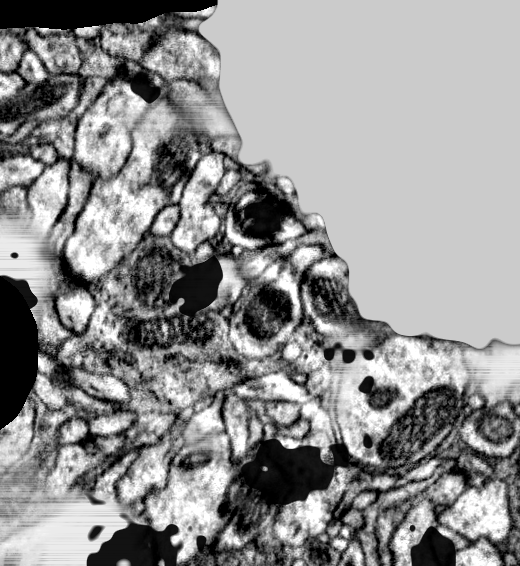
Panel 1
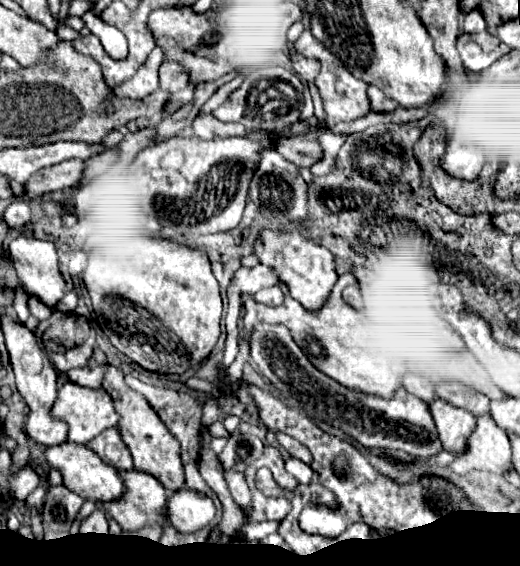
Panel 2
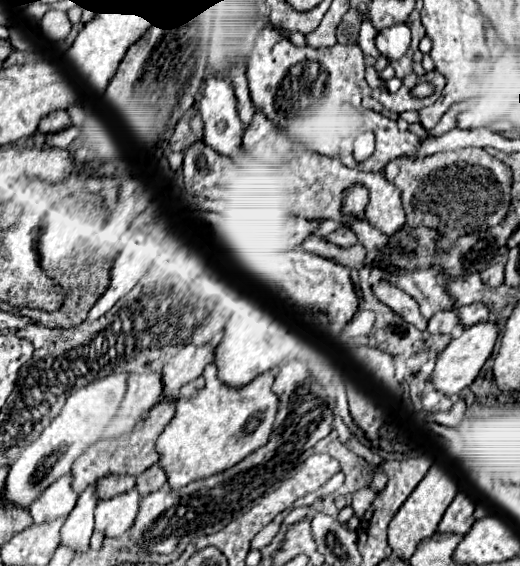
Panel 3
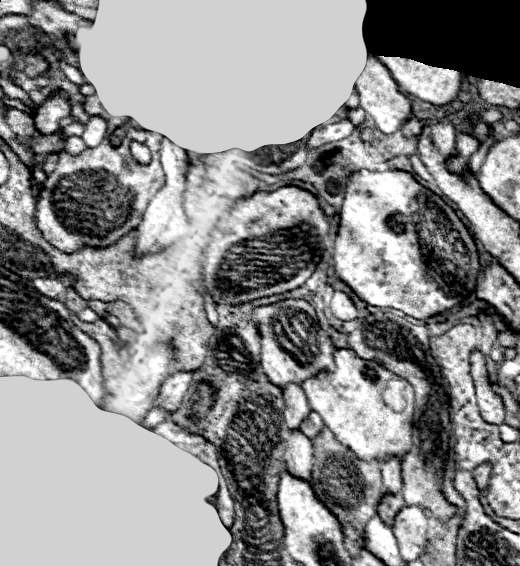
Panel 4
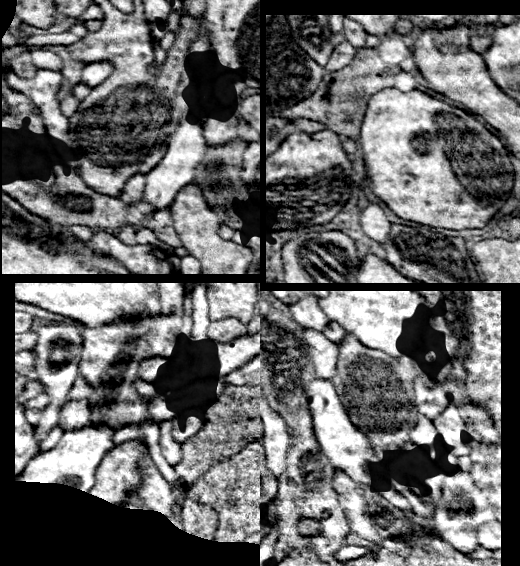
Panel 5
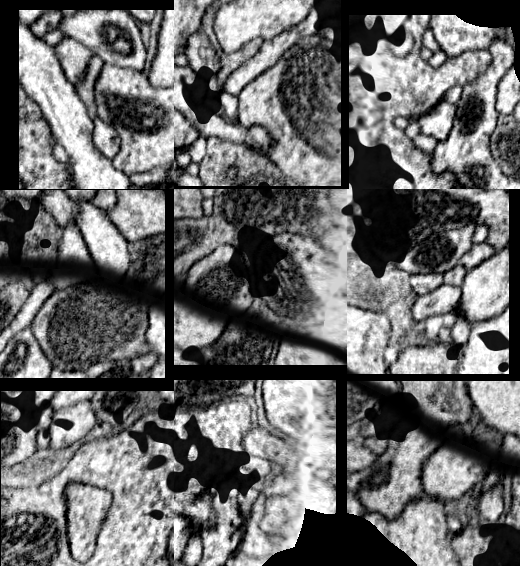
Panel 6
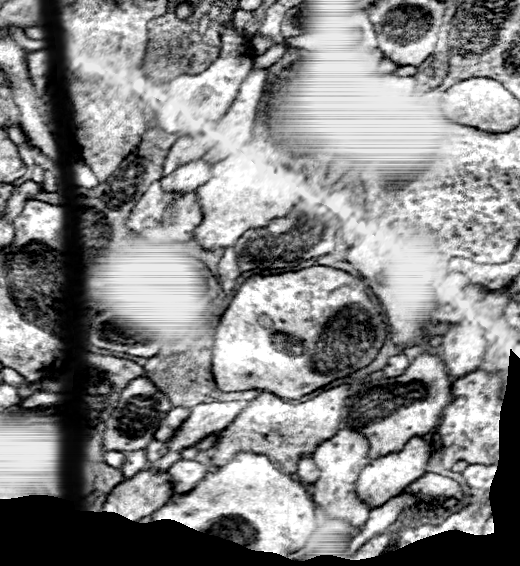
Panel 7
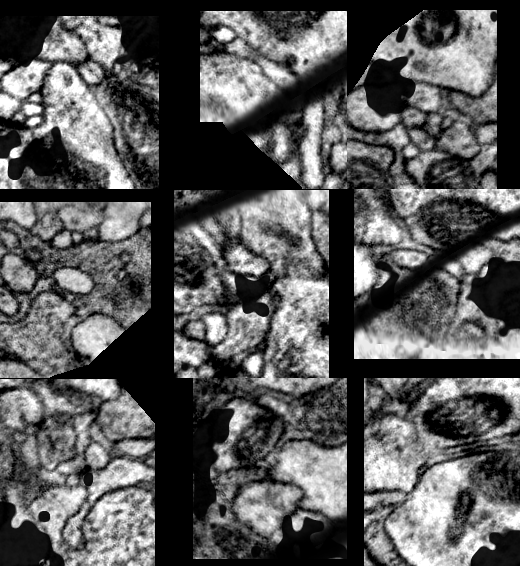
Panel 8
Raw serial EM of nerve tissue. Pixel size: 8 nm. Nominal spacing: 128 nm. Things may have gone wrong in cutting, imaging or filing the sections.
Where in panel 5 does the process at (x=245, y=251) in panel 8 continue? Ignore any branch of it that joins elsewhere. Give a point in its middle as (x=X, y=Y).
(x=151, y=369)

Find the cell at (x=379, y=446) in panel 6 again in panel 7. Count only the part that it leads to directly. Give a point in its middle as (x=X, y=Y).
(x=398, y=365)

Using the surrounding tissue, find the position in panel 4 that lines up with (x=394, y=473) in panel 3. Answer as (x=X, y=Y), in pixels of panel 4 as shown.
(x=481, y=289)

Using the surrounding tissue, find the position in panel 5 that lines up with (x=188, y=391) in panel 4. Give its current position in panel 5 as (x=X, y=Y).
(x=247, y=318)

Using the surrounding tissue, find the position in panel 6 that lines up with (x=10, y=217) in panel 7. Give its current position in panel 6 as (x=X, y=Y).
(x=258, y=72)

